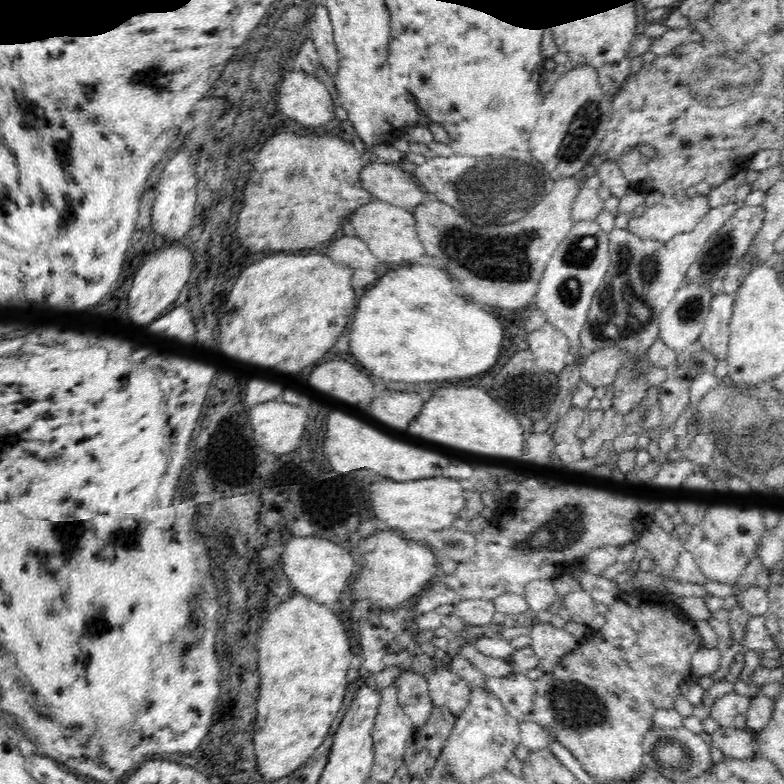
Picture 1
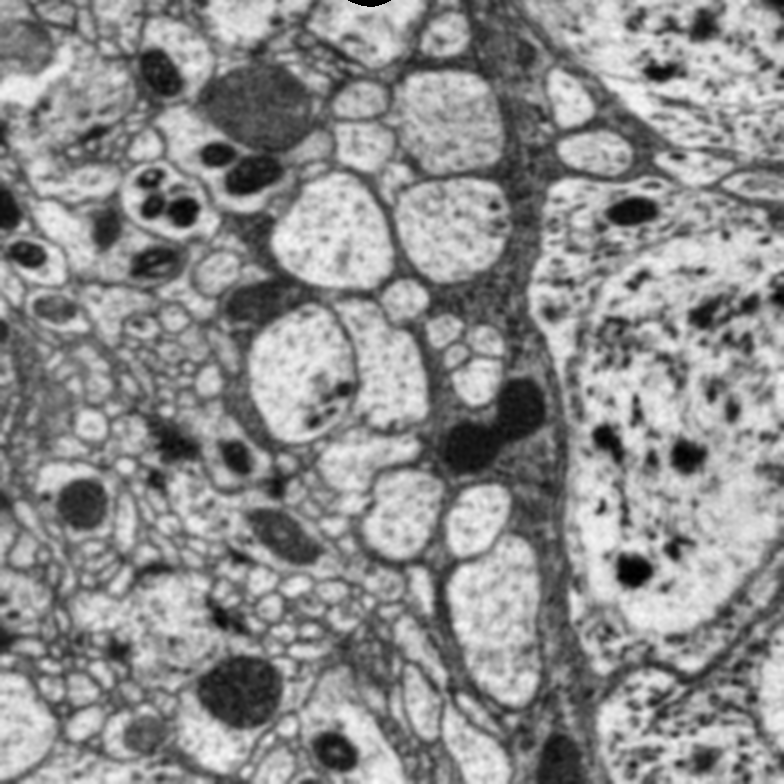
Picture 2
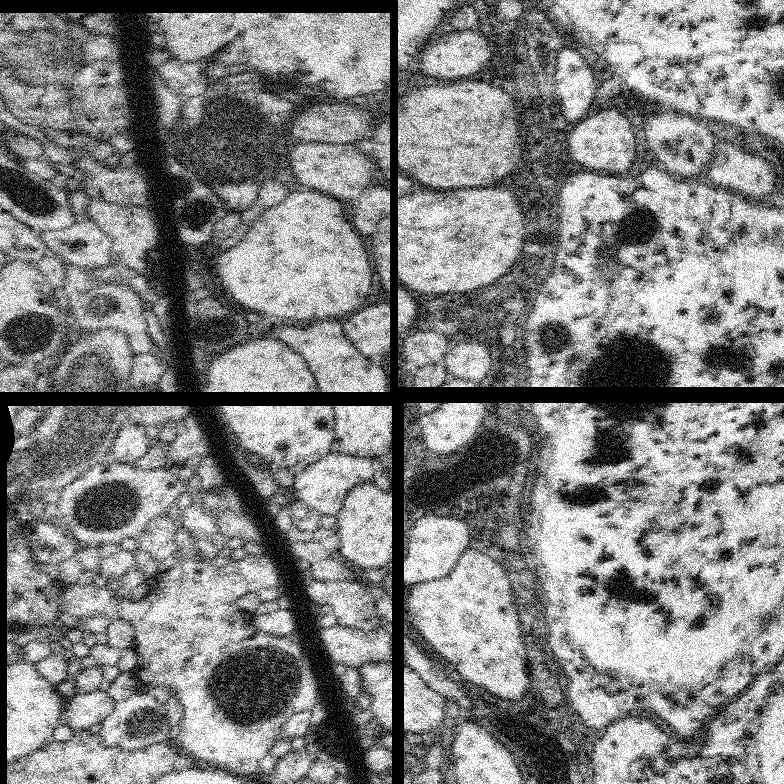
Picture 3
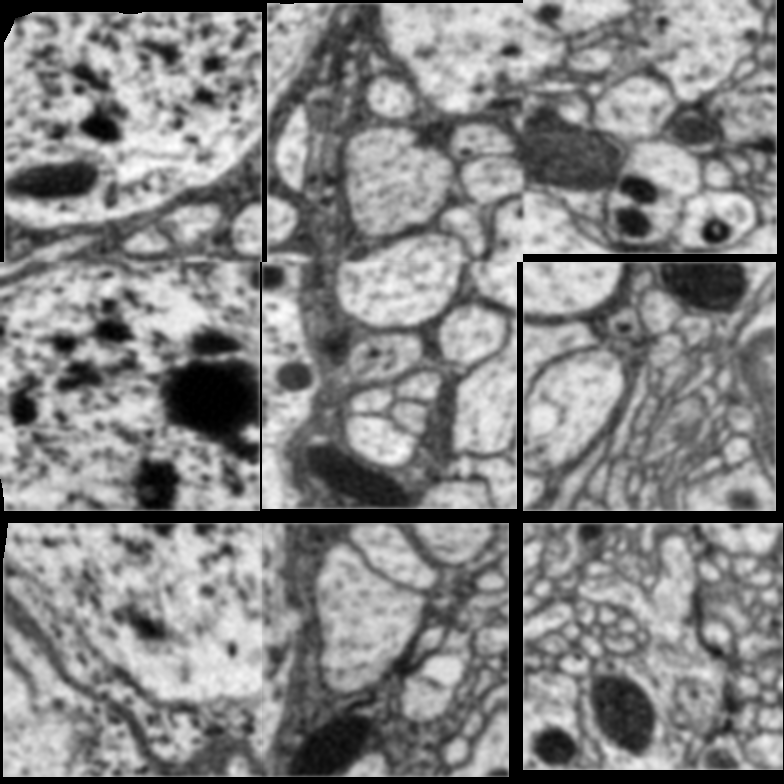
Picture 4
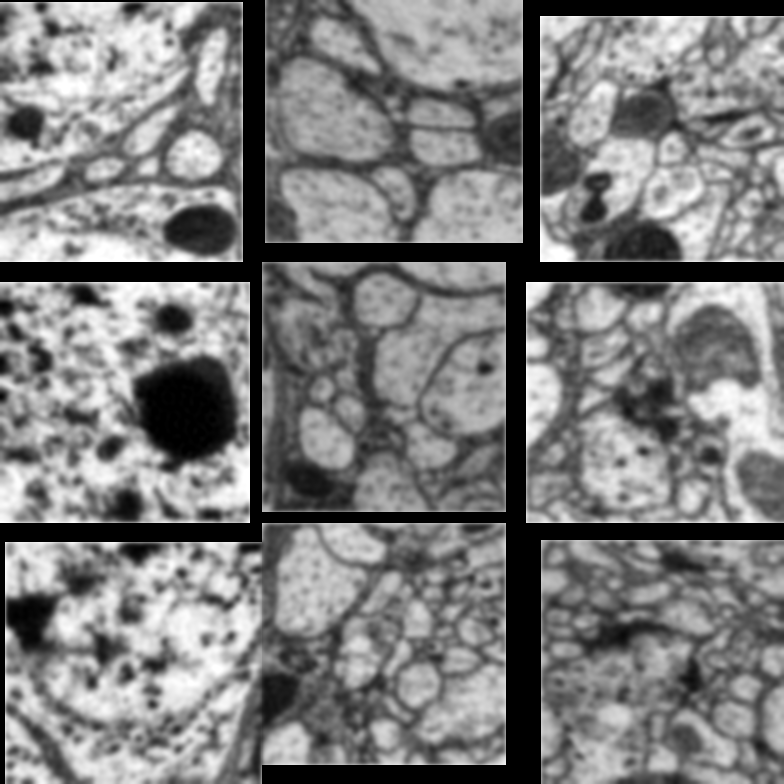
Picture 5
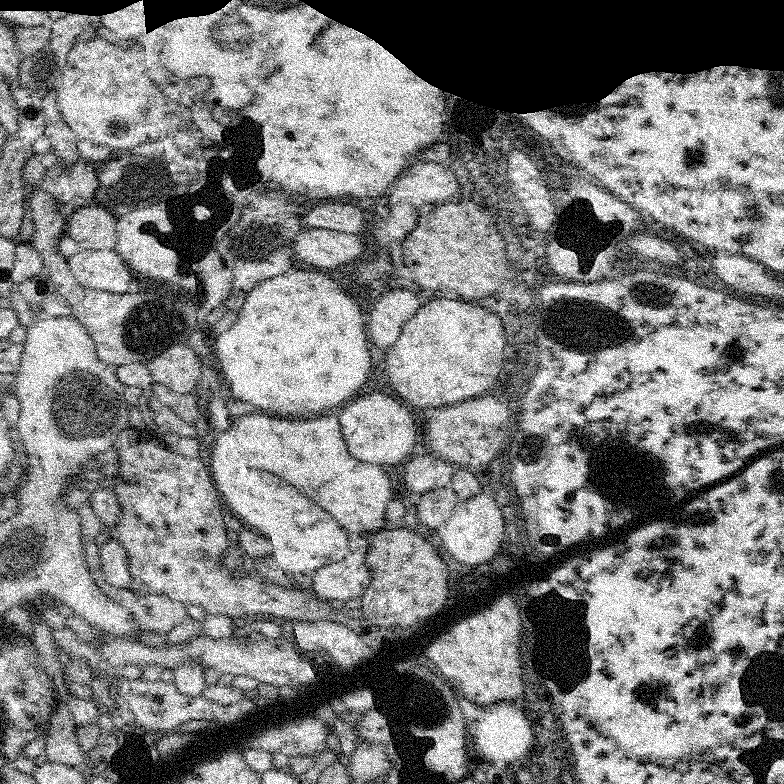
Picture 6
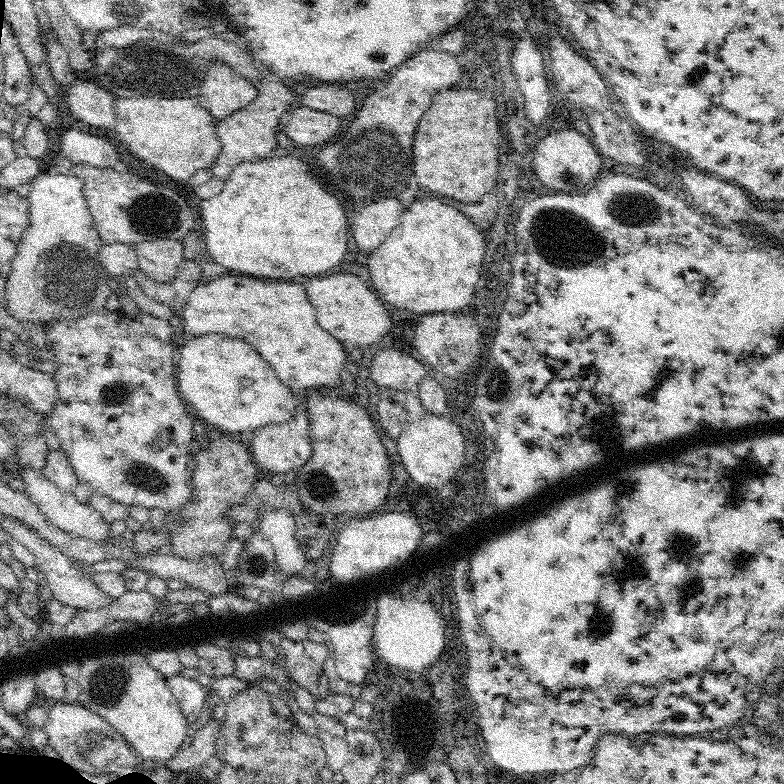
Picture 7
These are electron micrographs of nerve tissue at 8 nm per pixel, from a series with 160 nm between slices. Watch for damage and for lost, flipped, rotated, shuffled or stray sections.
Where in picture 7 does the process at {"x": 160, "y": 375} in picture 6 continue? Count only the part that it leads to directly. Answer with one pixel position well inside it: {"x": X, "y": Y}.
{"x": 161, "y": 259}

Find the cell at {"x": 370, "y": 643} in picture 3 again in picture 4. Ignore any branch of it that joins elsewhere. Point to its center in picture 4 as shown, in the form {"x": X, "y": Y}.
{"x": 496, "y": 640}

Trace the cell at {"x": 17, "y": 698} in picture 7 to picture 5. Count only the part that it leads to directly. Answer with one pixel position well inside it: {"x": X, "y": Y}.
{"x": 691, "y": 734}

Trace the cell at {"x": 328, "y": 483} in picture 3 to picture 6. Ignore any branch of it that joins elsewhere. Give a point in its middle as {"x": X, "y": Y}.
{"x": 346, "y": 580}

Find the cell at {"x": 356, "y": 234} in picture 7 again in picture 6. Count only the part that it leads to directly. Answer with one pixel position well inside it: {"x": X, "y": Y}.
{"x": 386, "y": 316}

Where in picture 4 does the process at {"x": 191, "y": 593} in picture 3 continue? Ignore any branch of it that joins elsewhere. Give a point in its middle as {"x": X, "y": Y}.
{"x": 637, "y": 718}

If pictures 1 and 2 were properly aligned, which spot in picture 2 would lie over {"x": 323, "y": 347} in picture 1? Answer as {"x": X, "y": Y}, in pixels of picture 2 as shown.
{"x": 422, "y": 263}

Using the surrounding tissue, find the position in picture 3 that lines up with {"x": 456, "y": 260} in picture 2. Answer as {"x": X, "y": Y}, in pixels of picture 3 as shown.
{"x": 464, "y": 267}

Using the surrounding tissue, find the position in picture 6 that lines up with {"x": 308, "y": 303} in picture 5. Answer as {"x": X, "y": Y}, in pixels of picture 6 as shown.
{"x": 480, "y": 399}

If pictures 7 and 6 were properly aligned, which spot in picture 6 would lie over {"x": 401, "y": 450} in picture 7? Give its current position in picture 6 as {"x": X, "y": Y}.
{"x": 441, "y": 548}

